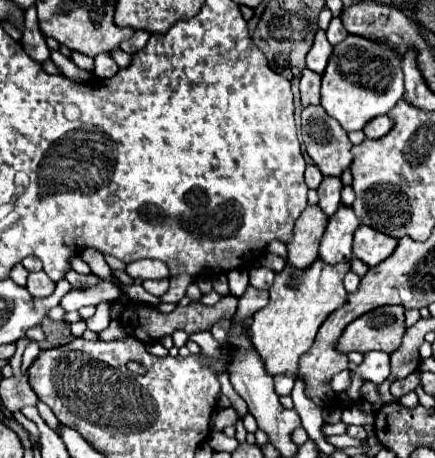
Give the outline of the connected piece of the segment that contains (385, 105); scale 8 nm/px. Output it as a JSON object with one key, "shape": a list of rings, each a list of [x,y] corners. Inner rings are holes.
{"shape":[[[349,35],[333,49],[321,81],[321,105],[345,131],[361,131],[371,119],[389,113],[403,97],[401,59],[389,47]]]}

